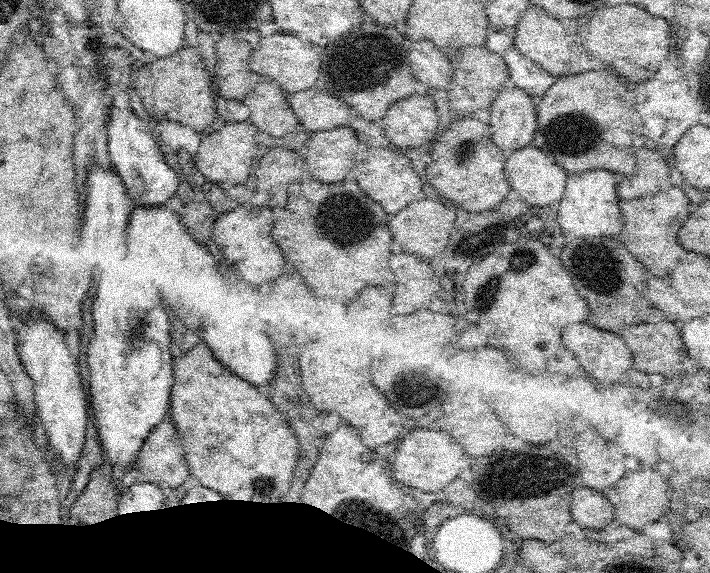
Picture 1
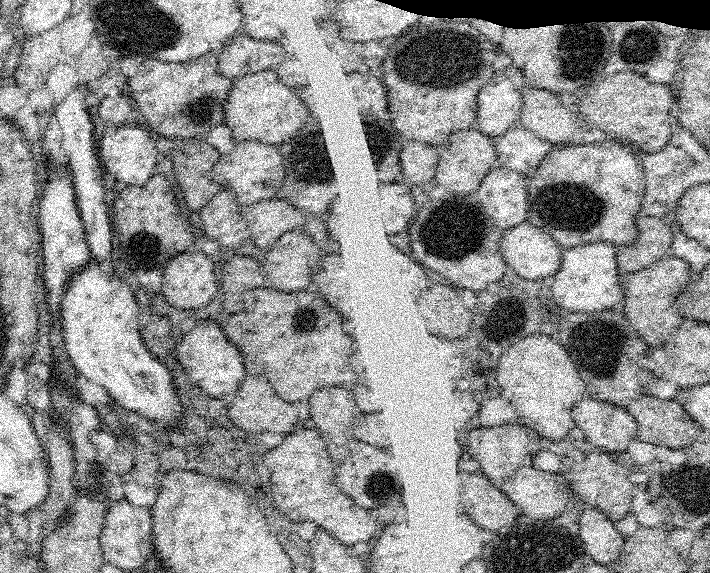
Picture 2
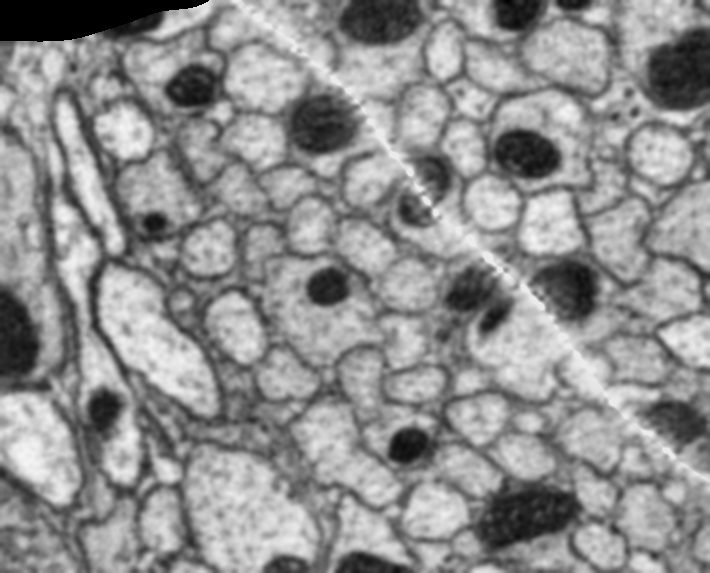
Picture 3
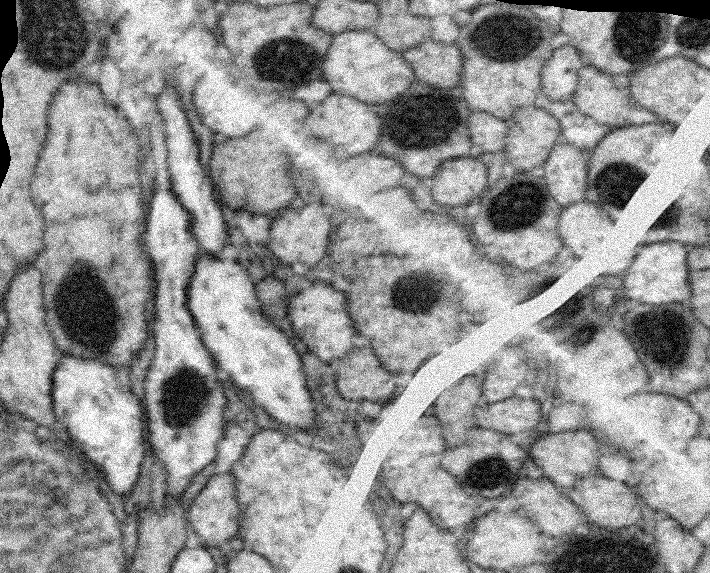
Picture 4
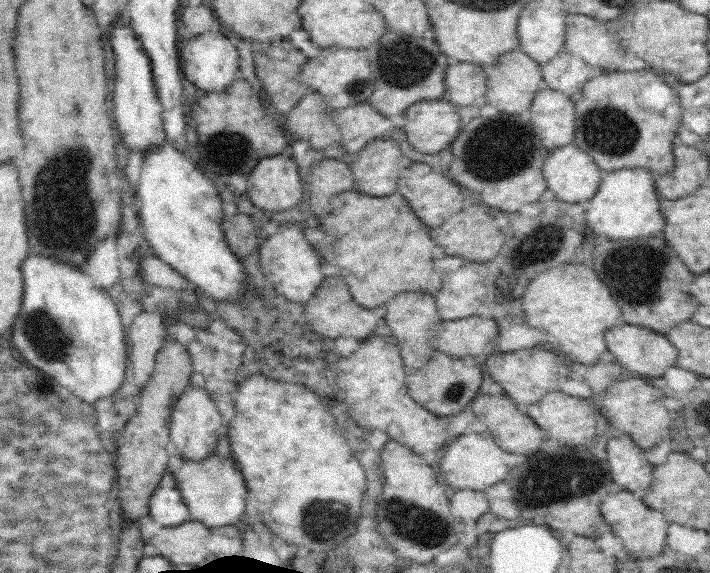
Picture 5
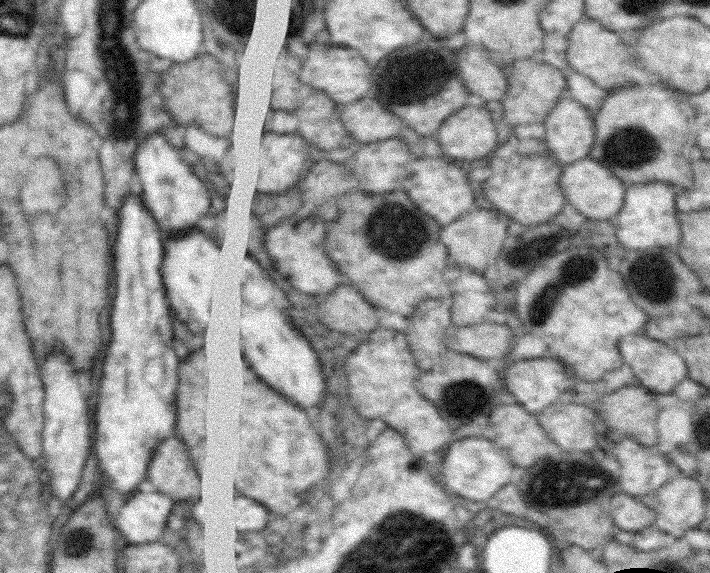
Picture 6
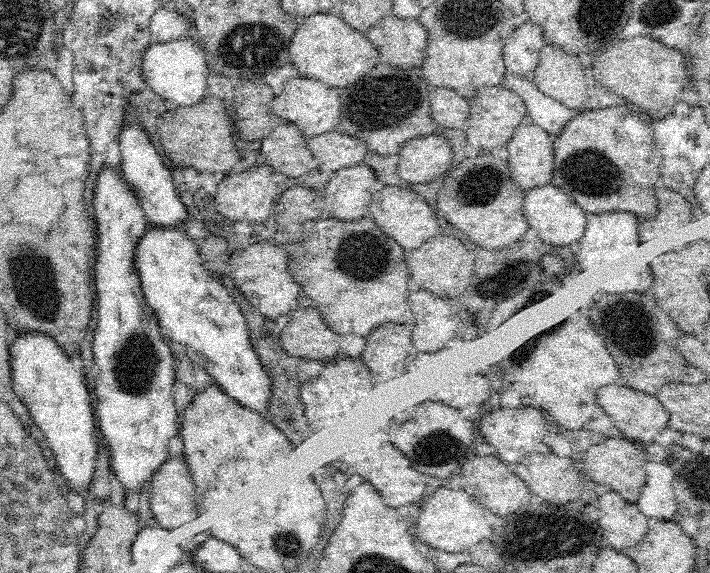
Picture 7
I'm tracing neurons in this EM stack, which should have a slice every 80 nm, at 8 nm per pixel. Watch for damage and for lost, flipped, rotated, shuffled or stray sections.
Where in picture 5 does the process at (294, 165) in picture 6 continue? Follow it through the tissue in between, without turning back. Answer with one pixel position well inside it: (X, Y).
(276, 183)

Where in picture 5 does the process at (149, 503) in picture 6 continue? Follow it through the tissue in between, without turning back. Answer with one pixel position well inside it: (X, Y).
(168, 507)

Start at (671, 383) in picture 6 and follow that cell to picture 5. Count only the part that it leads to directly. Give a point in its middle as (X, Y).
(650, 354)

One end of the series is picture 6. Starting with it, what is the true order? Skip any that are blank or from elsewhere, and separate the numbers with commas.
6, 1, 7, 4, 3, 2, 5

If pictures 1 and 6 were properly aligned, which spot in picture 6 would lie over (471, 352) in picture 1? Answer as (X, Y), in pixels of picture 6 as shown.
(528, 362)

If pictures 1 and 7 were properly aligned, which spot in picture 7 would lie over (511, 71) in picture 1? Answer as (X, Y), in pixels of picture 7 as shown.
(531, 108)

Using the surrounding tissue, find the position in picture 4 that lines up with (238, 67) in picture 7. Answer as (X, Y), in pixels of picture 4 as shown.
(269, 81)

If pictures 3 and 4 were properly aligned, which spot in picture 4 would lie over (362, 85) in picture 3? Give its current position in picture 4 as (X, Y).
(478, 100)

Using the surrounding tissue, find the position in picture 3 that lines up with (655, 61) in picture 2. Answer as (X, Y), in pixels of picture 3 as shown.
(589, 5)

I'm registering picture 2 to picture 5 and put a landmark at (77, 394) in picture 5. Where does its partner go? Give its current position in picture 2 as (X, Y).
(1, 500)

